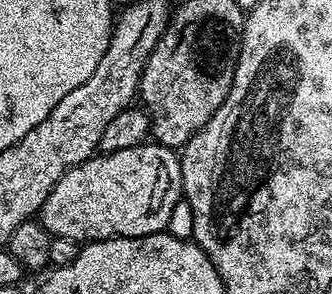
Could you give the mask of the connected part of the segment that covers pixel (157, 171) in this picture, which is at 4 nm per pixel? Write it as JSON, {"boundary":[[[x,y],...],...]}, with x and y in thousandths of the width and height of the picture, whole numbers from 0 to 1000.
{"boundary":[[[440,483],[383,510],[283,524],[223,571],[205,571],[190,605],[166,619],[142,687],[123,707],[117,755],[148,786],[151,806],[214,810],[235,823],[343,816],[349,803],[419,810],[500,786],[515,714],[548,667],[545,551],[536,520],[479,486]]]}

